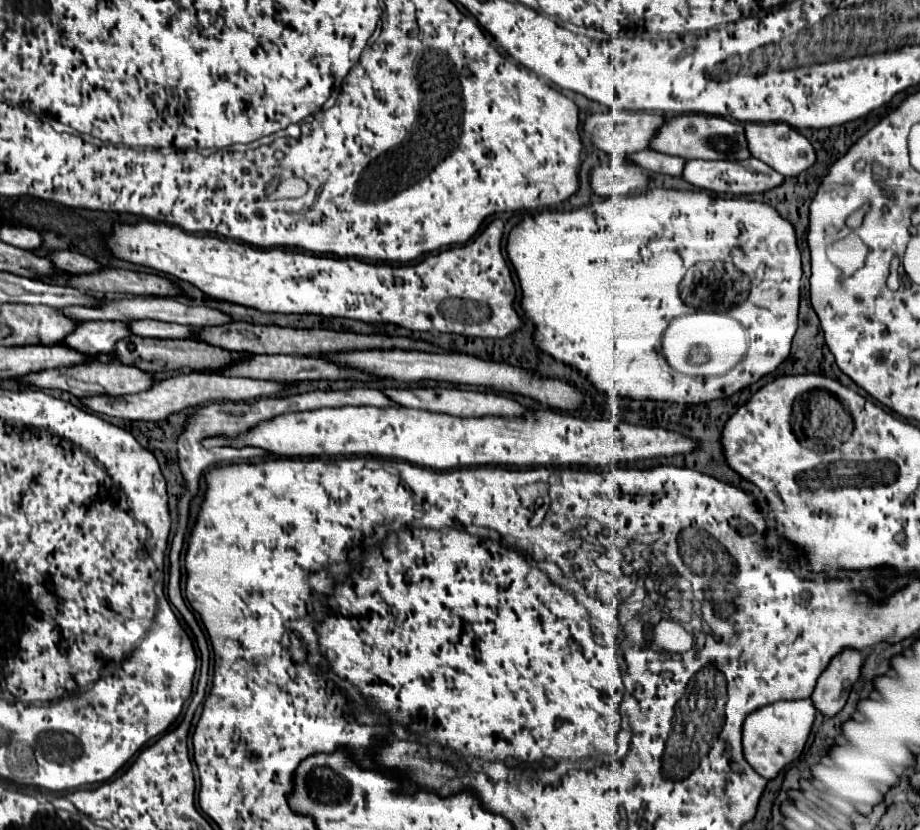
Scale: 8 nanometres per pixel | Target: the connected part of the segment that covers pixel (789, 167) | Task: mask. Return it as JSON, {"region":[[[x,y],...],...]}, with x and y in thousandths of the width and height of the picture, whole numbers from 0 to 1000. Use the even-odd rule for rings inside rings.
{"region":[[[812,148],[810,151],[810,165],[814,170],[816,187],[821,192],[834,196],[836,201],[840,201],[851,213],[864,213],[864,211],[877,206],[888,192],[886,180],[879,172],[879,167],[873,165],[868,158],[864,158],[855,148]]]}

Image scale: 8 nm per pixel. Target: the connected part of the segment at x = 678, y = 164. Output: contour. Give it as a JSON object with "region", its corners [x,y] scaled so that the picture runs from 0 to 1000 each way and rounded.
{"region":[[[701,180],[697,184],[688,184],[688,187],[684,187],[684,192],[690,194],[692,199],[697,199],[699,204],[708,206],[708,208],[740,211],[742,201],[745,201],[745,192],[742,189],[723,187],[723,184],[714,184],[714,182],[708,182],[708,180]]]}

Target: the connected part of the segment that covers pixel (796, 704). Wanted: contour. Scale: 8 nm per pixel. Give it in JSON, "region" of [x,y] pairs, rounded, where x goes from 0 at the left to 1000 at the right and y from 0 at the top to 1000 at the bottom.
{"region":[[[882,840],[866,845],[847,845],[821,854],[808,871],[808,910],[812,919],[832,939],[840,939],[853,922],[866,914],[875,900],[886,869],[886,849]]]}

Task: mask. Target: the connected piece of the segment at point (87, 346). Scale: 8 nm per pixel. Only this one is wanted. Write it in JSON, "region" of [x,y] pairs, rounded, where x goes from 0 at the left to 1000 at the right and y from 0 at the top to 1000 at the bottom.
{"region":[[[95,387],[84,401],[71,406],[68,416],[90,425],[121,425],[140,401],[142,394],[136,387]]]}

